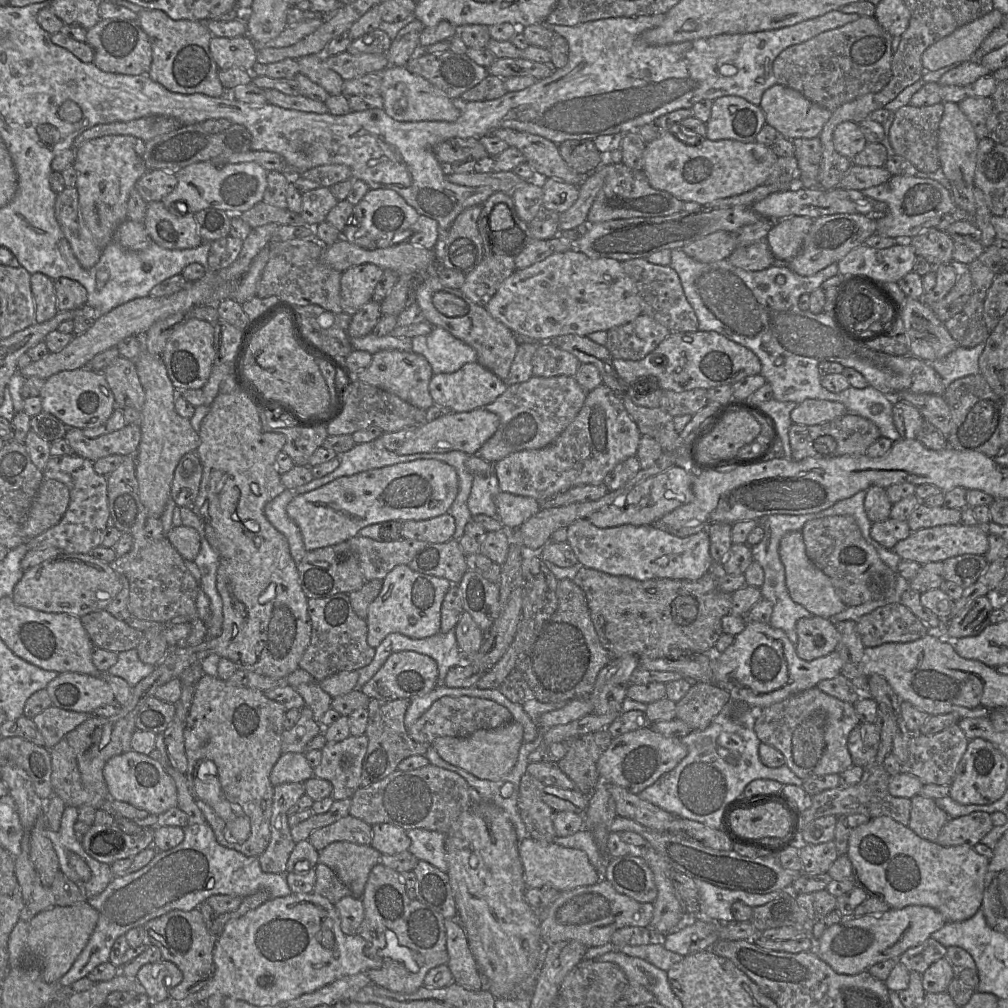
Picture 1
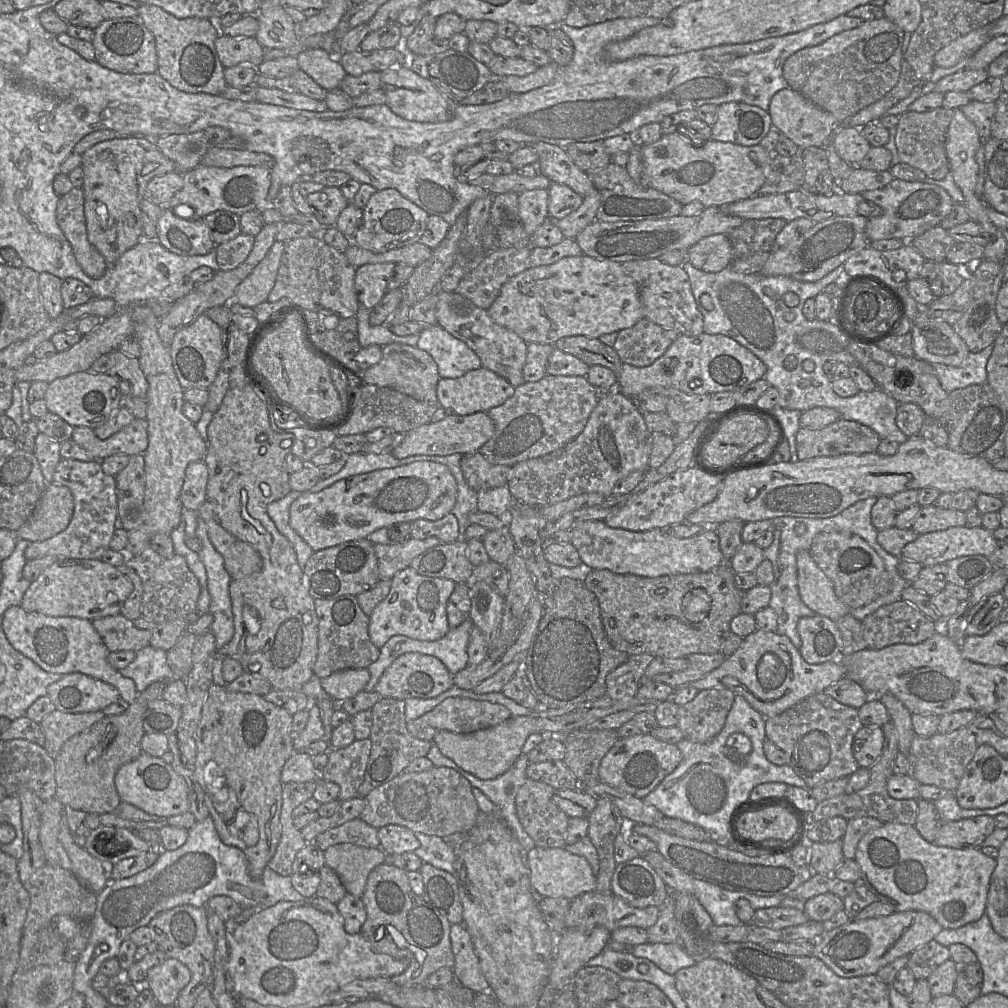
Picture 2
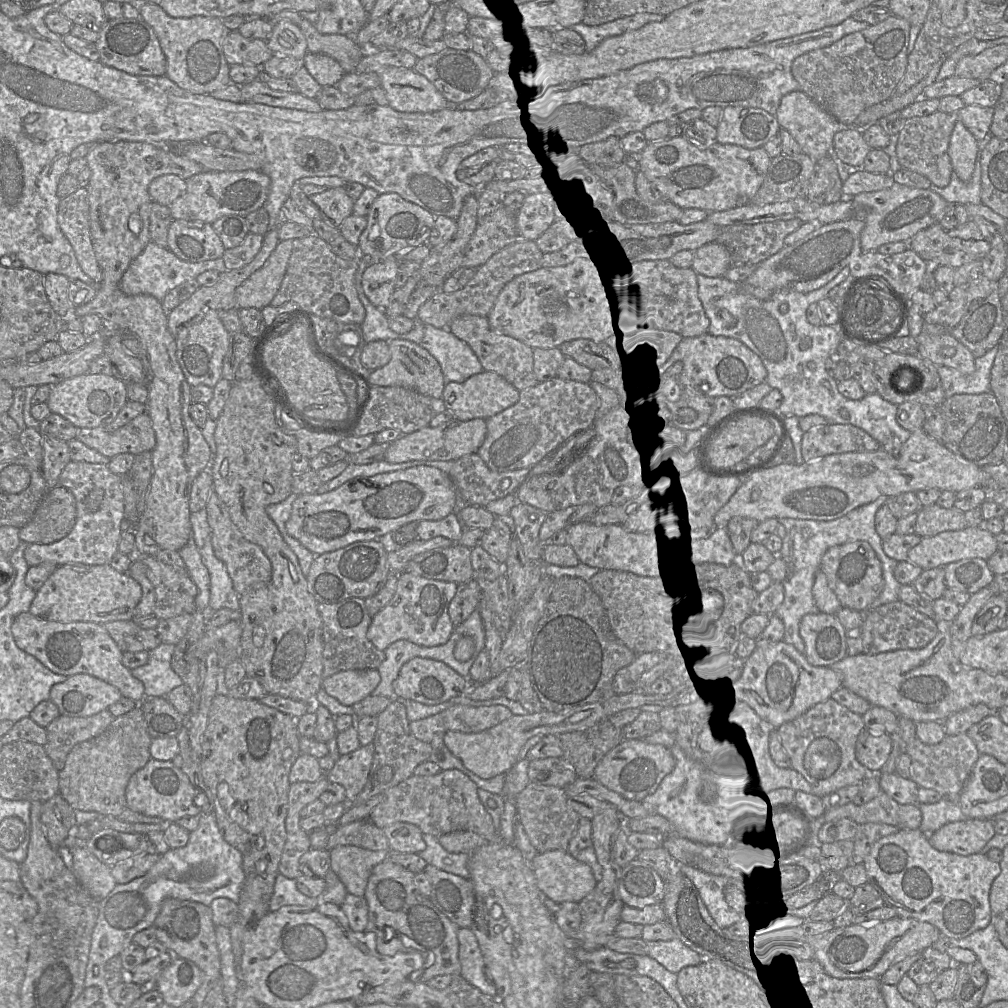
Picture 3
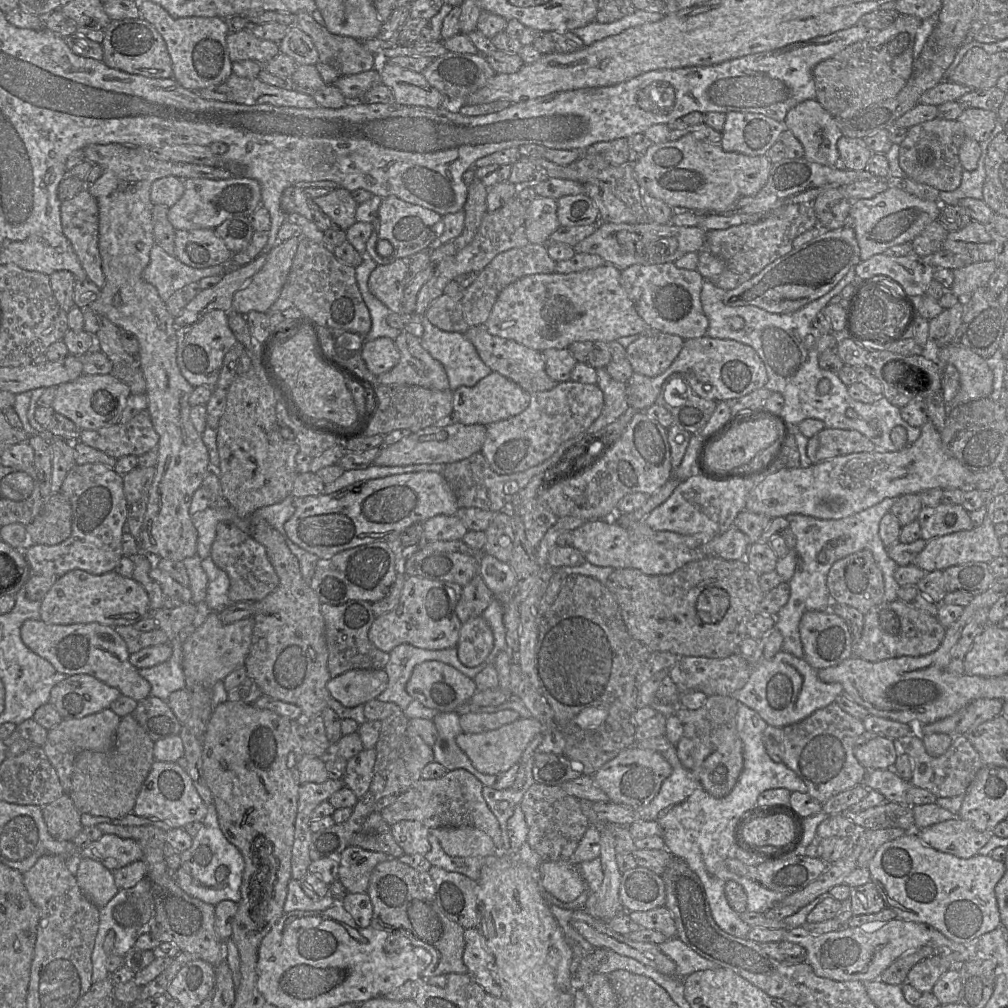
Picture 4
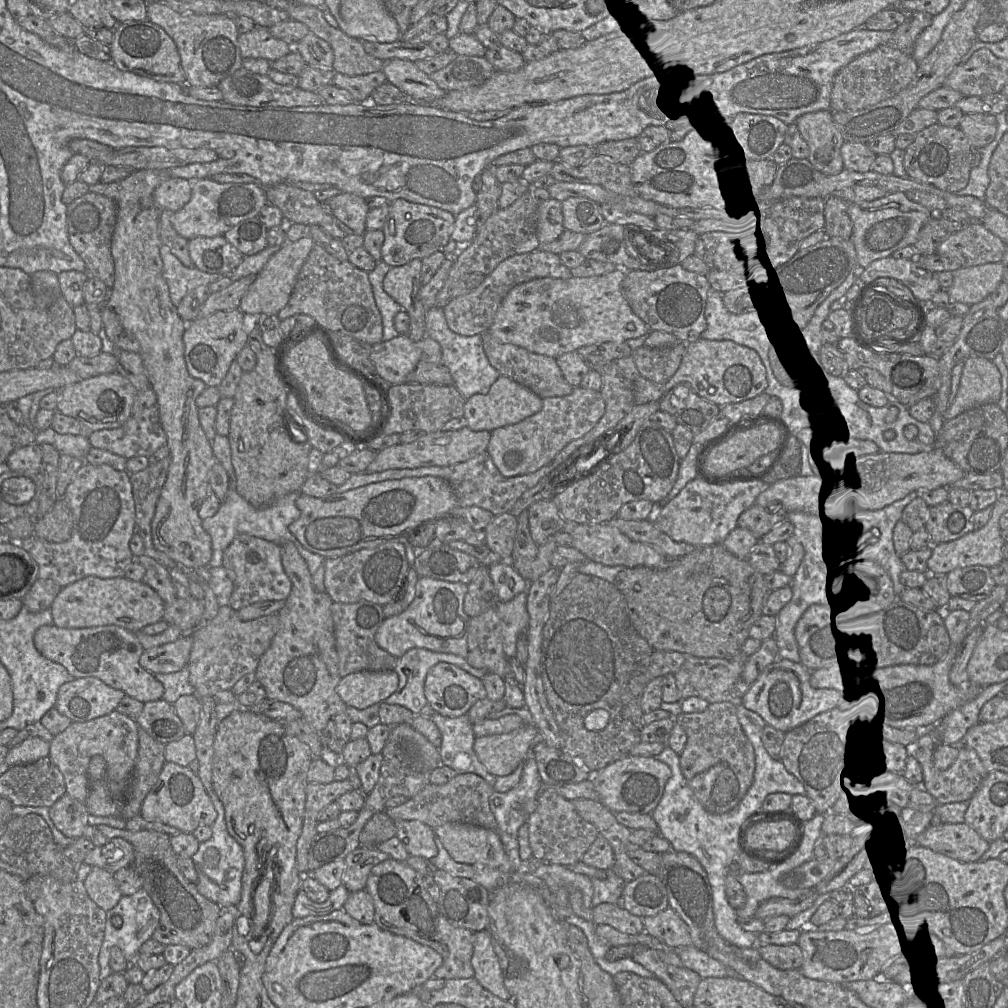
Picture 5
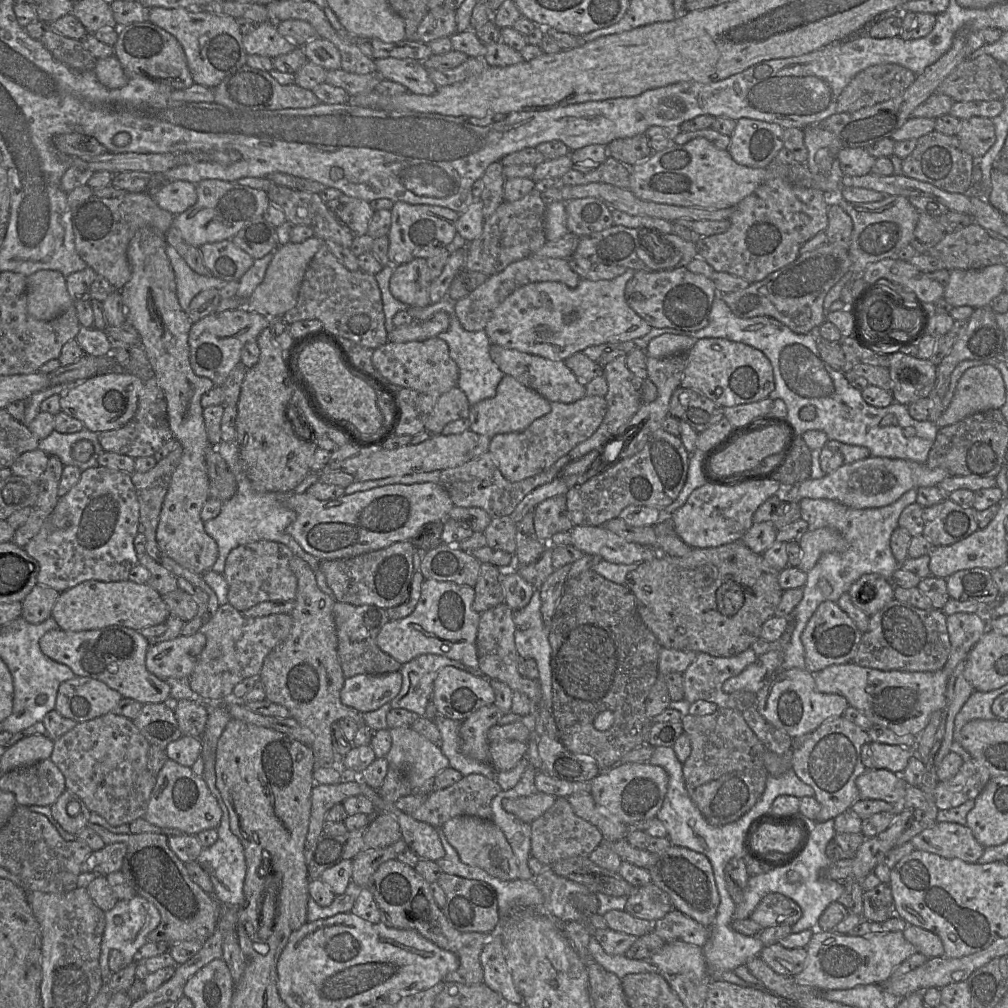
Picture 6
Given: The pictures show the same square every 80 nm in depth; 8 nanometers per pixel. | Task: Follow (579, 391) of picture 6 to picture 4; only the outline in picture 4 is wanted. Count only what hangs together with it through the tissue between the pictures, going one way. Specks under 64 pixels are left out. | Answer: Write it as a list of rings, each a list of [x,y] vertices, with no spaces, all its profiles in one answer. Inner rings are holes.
[[[485,324],[471,327],[463,334],[474,345],[482,361],[492,371],[518,384],[529,394],[551,390],[557,384],[547,375],[541,352],[528,348],[514,340],[491,335]]]

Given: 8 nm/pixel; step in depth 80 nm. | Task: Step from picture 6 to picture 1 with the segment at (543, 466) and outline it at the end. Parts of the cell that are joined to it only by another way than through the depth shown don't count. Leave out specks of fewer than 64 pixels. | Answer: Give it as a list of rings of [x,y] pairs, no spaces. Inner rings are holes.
[[[532,376],[529,380],[507,386],[494,402],[482,407],[499,416],[496,432],[479,449],[478,455],[495,462],[514,452],[536,450],[550,445],[573,421],[582,408],[587,392],[573,376]]]

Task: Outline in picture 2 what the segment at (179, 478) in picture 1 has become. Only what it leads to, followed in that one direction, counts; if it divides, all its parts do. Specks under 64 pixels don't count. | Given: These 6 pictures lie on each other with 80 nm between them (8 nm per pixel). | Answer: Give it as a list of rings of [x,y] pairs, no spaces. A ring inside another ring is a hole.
[[[203,460],[190,463],[185,472],[180,499],[187,510],[198,511],[206,501],[208,468]]]

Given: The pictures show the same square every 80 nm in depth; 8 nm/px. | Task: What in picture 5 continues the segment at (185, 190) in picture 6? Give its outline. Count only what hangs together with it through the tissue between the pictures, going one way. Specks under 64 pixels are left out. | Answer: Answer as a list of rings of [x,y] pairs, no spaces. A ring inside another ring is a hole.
[[[170,177],[161,182],[153,192],[155,205],[173,213],[183,208],[190,198],[190,183],[183,178]]]

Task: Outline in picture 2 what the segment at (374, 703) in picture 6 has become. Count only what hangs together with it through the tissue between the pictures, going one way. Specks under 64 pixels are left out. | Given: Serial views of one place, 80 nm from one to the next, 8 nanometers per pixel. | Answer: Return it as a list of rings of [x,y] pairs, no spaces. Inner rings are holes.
[[[347,669],[321,679],[321,687],[332,700],[342,702],[364,691],[369,679],[368,669]]]

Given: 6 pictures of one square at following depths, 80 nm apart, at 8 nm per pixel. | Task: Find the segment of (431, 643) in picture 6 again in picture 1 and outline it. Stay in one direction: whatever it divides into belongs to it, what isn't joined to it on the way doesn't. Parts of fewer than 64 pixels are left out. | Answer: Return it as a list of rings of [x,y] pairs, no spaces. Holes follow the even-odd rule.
[[[398,565],[386,575],[382,584],[381,592],[369,605],[365,619],[369,646],[377,648],[391,633],[421,639],[440,632],[441,604],[453,583],[445,578],[415,572],[408,565]]]

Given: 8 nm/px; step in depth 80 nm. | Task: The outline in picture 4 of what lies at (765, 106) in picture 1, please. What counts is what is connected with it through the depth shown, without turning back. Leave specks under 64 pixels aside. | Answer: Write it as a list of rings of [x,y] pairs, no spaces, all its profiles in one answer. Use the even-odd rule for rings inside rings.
[[[806,100],[792,109],[784,121],[804,148],[804,158],[829,167],[841,167],[838,140],[843,136],[836,118],[816,100]]]

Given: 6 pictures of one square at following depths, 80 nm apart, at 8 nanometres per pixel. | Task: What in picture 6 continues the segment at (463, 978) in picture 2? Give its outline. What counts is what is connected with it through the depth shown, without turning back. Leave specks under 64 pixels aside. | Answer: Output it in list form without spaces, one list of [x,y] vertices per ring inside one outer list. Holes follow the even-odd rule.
[[[501,936],[492,937],[492,940],[483,947],[480,962],[484,973],[483,983],[507,1001],[523,1005],[522,996],[514,986],[503,955]]]

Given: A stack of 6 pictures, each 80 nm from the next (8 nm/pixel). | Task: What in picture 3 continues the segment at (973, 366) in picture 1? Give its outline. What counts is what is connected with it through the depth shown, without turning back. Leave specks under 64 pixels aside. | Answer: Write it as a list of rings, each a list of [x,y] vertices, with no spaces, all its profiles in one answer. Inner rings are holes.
[[[995,346],[985,355],[975,358],[975,371],[969,375],[954,368],[937,366],[945,397],[990,392],[990,373],[997,351],[998,346]]]

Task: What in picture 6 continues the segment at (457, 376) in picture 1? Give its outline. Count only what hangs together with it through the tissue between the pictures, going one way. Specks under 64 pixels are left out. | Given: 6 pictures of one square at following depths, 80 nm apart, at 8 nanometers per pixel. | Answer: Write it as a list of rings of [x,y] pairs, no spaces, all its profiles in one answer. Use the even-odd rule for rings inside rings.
[[[505,374],[497,386],[494,397],[479,401],[470,407],[468,420],[471,431],[492,438],[497,434],[521,432],[550,410],[551,403],[547,399]]]

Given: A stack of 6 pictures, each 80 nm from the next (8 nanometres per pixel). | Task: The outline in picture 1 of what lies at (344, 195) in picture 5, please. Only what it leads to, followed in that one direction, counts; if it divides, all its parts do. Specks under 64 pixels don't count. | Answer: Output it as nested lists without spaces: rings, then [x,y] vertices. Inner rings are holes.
[[[321,186],[302,194],[301,216],[310,227],[326,221],[330,210],[338,203],[329,187]]]

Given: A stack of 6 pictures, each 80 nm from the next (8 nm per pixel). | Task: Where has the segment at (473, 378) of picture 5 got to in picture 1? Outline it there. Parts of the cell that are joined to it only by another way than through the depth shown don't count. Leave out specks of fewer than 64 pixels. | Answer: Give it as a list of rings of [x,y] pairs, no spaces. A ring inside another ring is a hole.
[[[433,327],[428,335],[412,338],[412,351],[427,359],[433,374],[453,373],[467,363],[477,362],[477,354],[474,348],[441,327]]]

